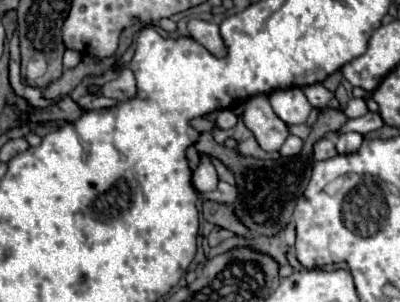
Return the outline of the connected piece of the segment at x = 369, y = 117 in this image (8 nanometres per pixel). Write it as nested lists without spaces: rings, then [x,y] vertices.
[[[368,112],[362,117],[349,119],[348,122],[339,128],[335,135],[340,135],[347,132],[358,132],[362,135],[382,128],[384,122],[380,115],[375,112]]]

